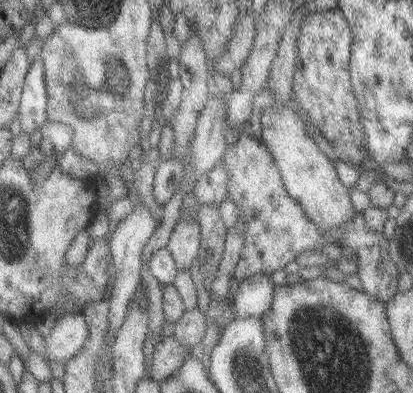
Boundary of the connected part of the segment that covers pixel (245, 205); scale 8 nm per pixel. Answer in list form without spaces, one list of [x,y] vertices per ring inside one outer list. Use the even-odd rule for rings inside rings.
[[[242,130],[237,135],[237,142],[225,149],[221,165],[226,170],[226,195],[236,206],[245,231],[243,247],[232,273],[237,284],[253,275],[283,270],[299,253],[318,254],[320,247],[326,244],[325,238],[284,191],[278,170],[261,141]]]

